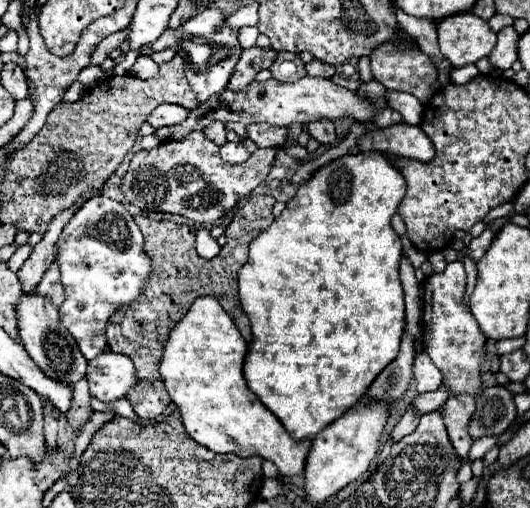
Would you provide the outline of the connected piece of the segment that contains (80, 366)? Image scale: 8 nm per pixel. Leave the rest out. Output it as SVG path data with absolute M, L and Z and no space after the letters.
M23 294L21 296L21 306L17 306L19 314L19 330L21 330L21 340L27 350L27 354L33 358L33 362L43 370L45 376L73 386L85 376L87 360L73 342L73 336L59 324L59 310L53 306L47 298L33 296L33 294Z

